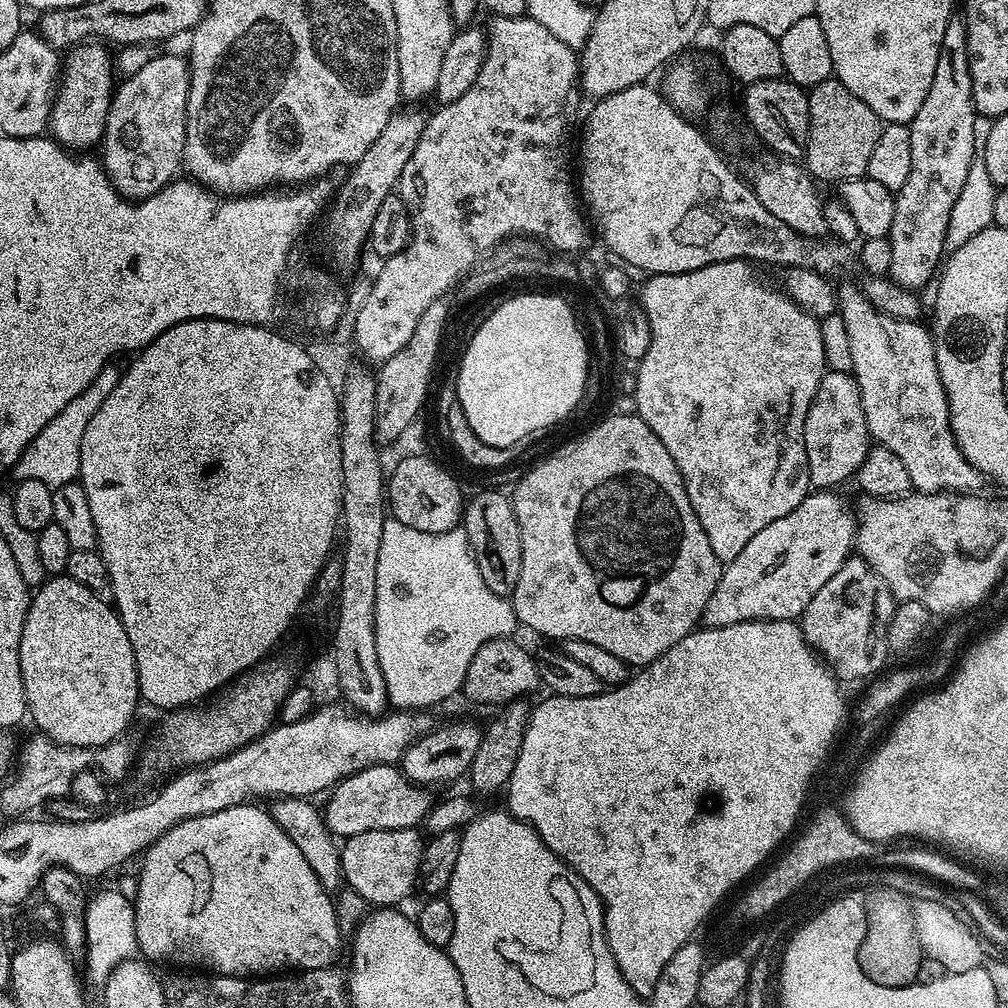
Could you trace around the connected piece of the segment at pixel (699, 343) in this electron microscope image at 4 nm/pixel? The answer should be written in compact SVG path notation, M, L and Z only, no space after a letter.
M727 260L714 262L710 266L702 266L698 270L690 270L682 274L649 275L640 292L640 304L644 316L650 326L650 346L646 354L638 362L635 369L637 390L634 395L636 412L662 438L662 446L670 452L670 458L678 466L682 474L682 482L686 486L686 494L690 498L690 506L694 506L694 514L698 514L698 522L702 522L702 530L706 530L706 538L714 554L718 554L721 562L738 558L742 549L758 530L770 526L774 518L786 518L790 510L798 506L810 494L808 482L808 463L806 462L806 446L804 445L804 427L806 414L810 410L810 402L818 390L818 382L822 382L826 365L824 347L820 333L820 320L812 313L800 308L779 287L771 288L760 281L756 273L757 265L746 260Z

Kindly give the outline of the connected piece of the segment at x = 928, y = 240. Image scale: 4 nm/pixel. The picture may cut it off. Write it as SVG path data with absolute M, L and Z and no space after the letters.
M953 18L942 34L938 50L938 66L934 69L934 82L930 82L930 91L922 101L918 114L914 114L910 130L910 174L903 186L896 191L894 202L894 222L890 222L888 241L890 242L890 270L888 276L899 287L921 290L933 281L946 249L944 239L950 222L950 210L958 202L958 194L966 183L966 174L970 174L972 161L978 156L978 138L976 142L976 120L978 113L972 104L972 79L966 46L966 30L963 19Z

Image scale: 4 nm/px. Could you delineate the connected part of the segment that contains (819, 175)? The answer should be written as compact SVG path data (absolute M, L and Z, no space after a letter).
M835 78L818 82L818 86L807 89L807 93L810 126L808 145L802 160L808 175L817 181L829 180L833 186L839 186L845 180L867 177L870 153L878 143L882 127L880 116L874 114L874 110L870 110L862 98L850 94L850 90L846 90L846 86Z

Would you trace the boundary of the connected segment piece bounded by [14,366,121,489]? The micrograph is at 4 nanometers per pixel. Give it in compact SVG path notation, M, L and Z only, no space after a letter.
M105 366L98 378L94 378L94 382L90 382L90 386L86 386L86 390L82 390L82 394L78 394L78 398L70 402L70 406L66 406L66 410L62 410L50 422L46 422L46 426L42 426L42 430L18 458L14 469L17 481L33 480L54 489L73 483L79 477L82 434L86 434L86 426L90 426L90 418L98 414L98 406L102 406L102 402L110 398L110 390L114 390L114 386L118 386L120 381L121 369L112 367Z

